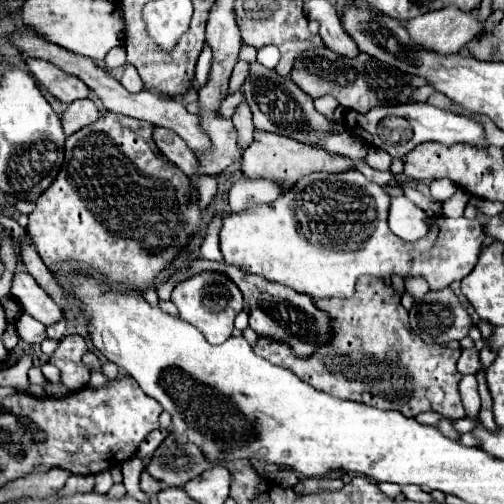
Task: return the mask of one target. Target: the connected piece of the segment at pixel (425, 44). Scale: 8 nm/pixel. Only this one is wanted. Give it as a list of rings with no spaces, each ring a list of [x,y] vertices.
[[[448,6],[436,12],[416,16],[406,22],[406,30],[412,42],[428,52],[458,54],[472,38],[482,32],[476,12],[460,12],[456,6]]]

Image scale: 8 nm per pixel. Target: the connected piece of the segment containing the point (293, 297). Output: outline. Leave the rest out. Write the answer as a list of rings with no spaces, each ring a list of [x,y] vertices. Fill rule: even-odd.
[[[202,260],[202,272],[204,270],[224,272],[230,280],[234,280],[236,286],[244,294],[244,310],[250,312],[248,314],[250,316],[250,328],[258,336],[262,336],[262,338],[284,342],[286,346],[292,348],[292,352],[298,358],[310,358],[318,350],[318,346],[328,344],[332,340],[332,318],[324,310],[320,310],[318,306],[314,306],[314,302],[312,302],[310,296],[294,292],[288,286],[266,282],[260,276],[244,274],[236,266],[226,266],[226,264]]]

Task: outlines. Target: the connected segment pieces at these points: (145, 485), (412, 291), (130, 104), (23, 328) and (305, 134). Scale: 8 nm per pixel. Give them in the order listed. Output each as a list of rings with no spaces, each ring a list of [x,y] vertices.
[[[144,470],[142,476],[140,476],[140,488],[142,488],[150,498],[154,498],[154,496],[164,488],[164,484],[162,484],[162,482],[156,482],[156,478],[152,478],[152,476]]]
[[[412,278],[410,282],[406,280],[406,292],[414,298],[414,302],[418,302],[428,292],[428,284],[420,278]]]
[[[14,32],[10,36],[10,42],[24,54],[24,56],[34,56],[34,58],[44,58],[44,60],[50,60],[52,64],[56,64],[58,68],[62,68],[64,72],[72,74],[72,76],[78,76],[80,80],[84,80],[84,84],[88,88],[92,88],[98,98],[102,100],[104,108],[110,110],[110,112],[116,112],[116,114],[124,114],[124,116],[132,116],[132,118],[138,118],[138,120],[146,120],[154,126],[164,126],[164,128],[170,128],[174,130],[186,144],[188,148],[194,152],[196,158],[202,158],[206,156],[208,152],[212,152],[212,142],[208,138],[208,134],[202,130],[202,118],[198,114],[190,114],[186,112],[184,104],[180,100],[168,100],[168,98],[162,98],[160,94],[156,92],[150,92],[150,90],[142,90],[138,94],[132,94],[128,92],[118,80],[110,78],[104,68],[100,68],[98,64],[94,64],[90,58],[84,58],[84,56],[78,56],[78,54],[72,54],[68,50],[64,50],[62,46],[56,46],[52,42],[46,42],[42,38],[34,38],[34,36],[26,36],[26,34],[18,34]]]
[[[22,312],[18,322],[16,322],[16,330],[18,330],[18,336],[28,342],[28,344],[38,344],[46,338],[46,326],[38,320],[34,320],[30,314]]]
[[[258,62],[250,64],[250,74],[244,82],[244,96],[252,108],[254,126],[258,130],[276,132],[276,134],[294,138],[298,142],[314,144],[314,146],[320,146],[318,136],[314,136],[314,132],[342,132],[338,124],[330,126],[330,120],[326,116],[322,116],[320,112],[316,112],[312,98],[308,94],[304,94],[290,80],[290,76],[280,76],[280,74],[276,74],[276,70],[268,70]]]

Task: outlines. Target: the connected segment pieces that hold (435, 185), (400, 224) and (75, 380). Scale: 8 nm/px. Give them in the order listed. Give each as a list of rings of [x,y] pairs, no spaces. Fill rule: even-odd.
[[[442,178],[442,180],[432,180],[430,182],[430,194],[432,194],[432,200],[436,200],[436,202],[446,202],[454,192],[458,190],[458,186],[452,182],[452,180],[448,180],[448,178]]]
[[[406,196],[392,198],[388,224],[390,224],[390,230],[396,236],[400,236],[402,240],[414,242],[414,240],[426,236],[426,232],[430,228],[426,220],[428,220],[426,212],[422,208],[418,208],[414,202],[410,202]]]
[[[68,334],[50,356],[50,364],[54,364],[62,372],[62,384],[70,390],[80,390],[90,380],[90,370],[82,364],[82,356],[88,352],[88,346],[80,334]]]

